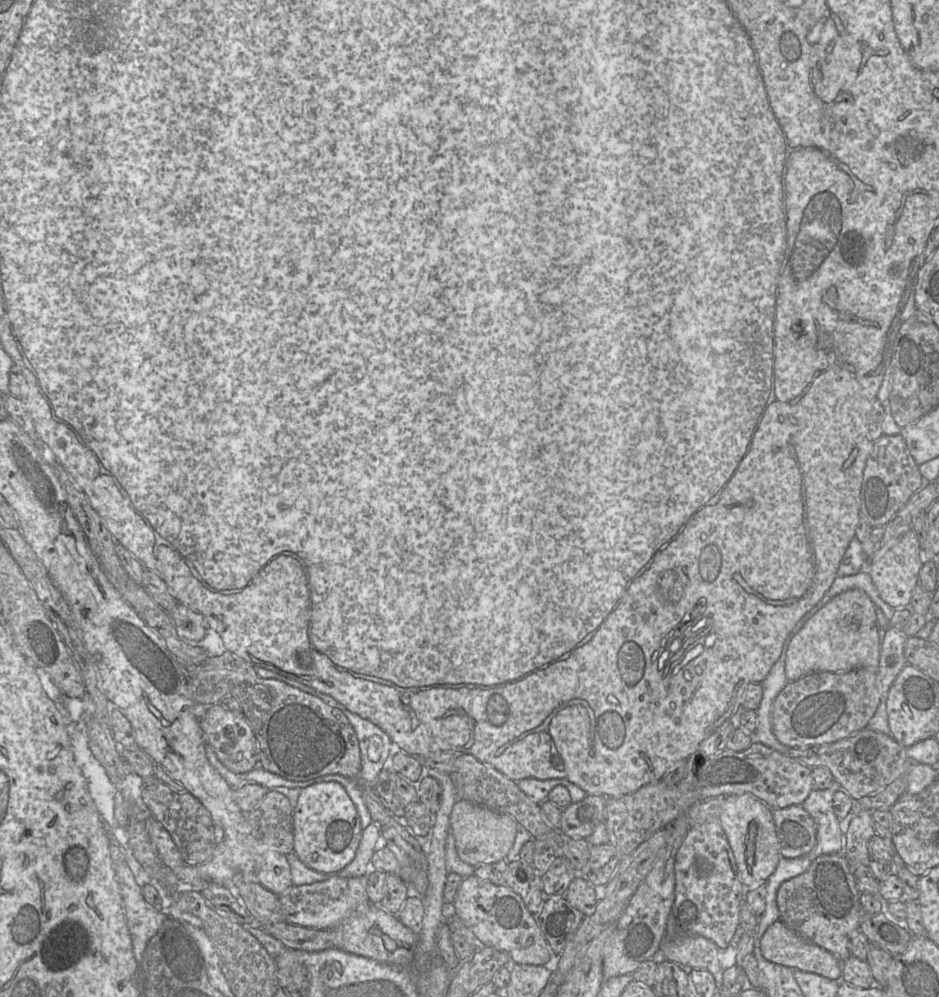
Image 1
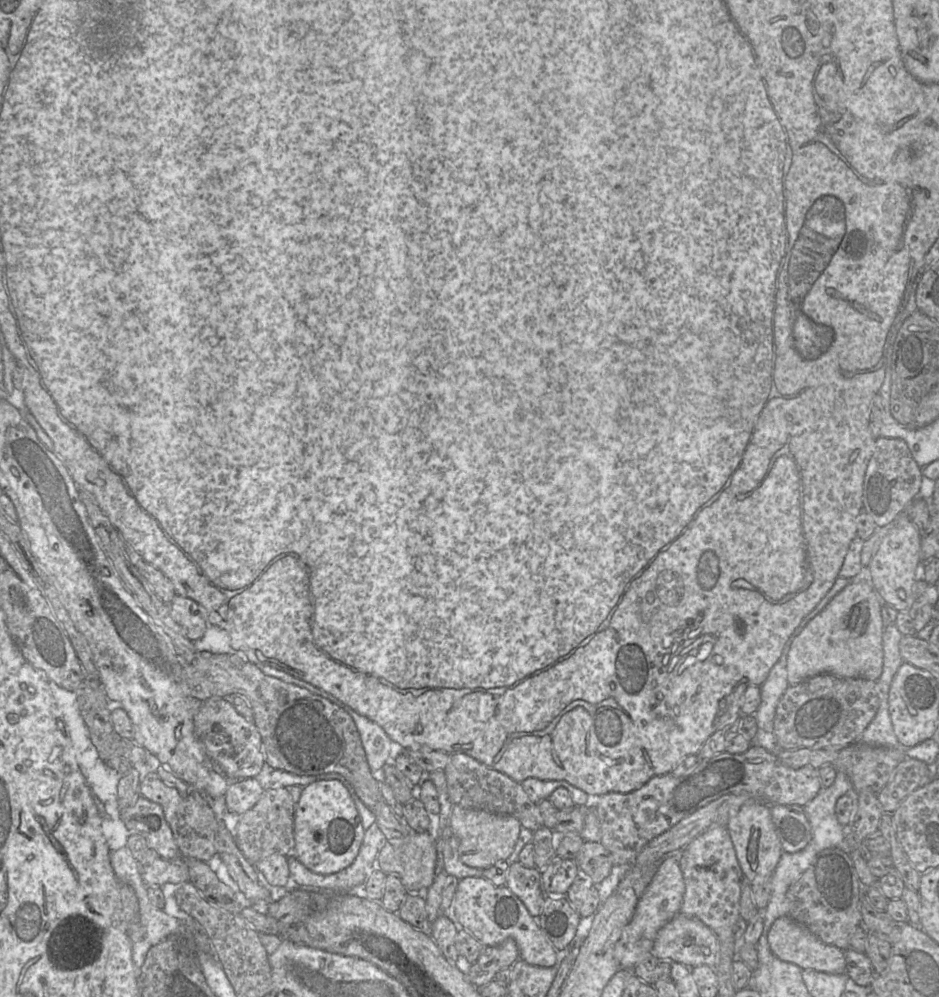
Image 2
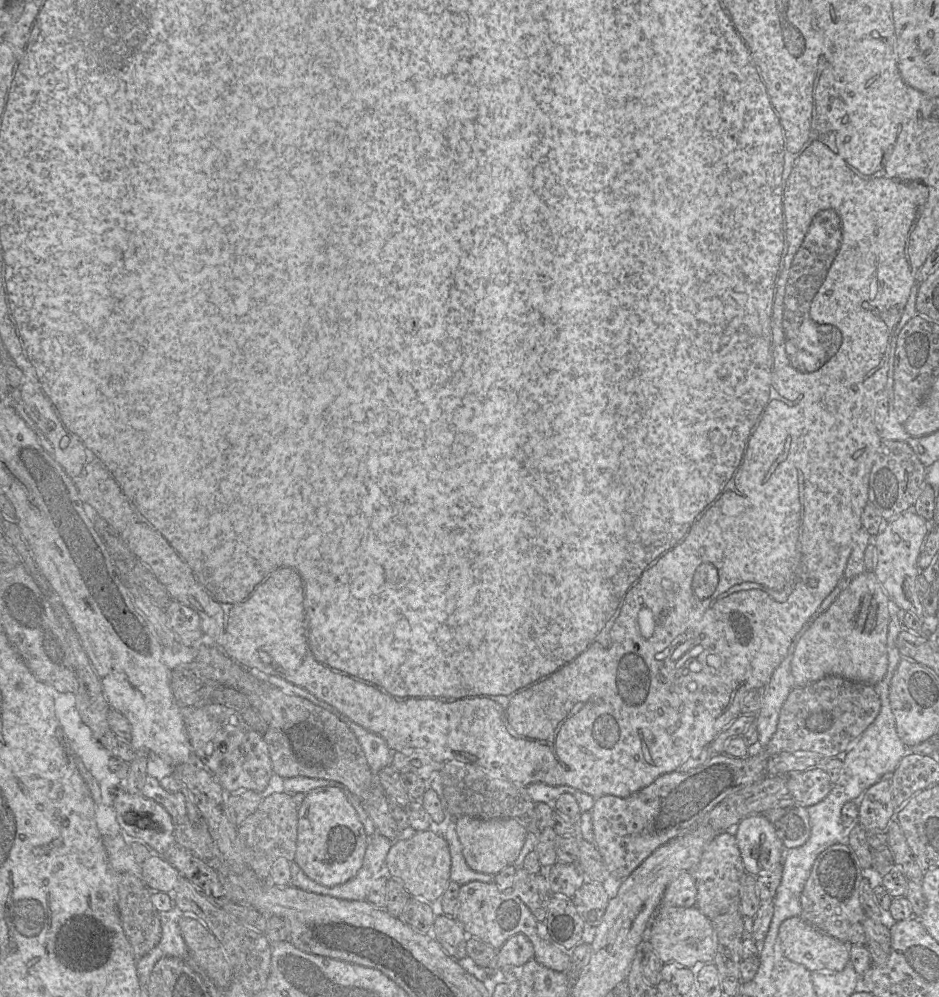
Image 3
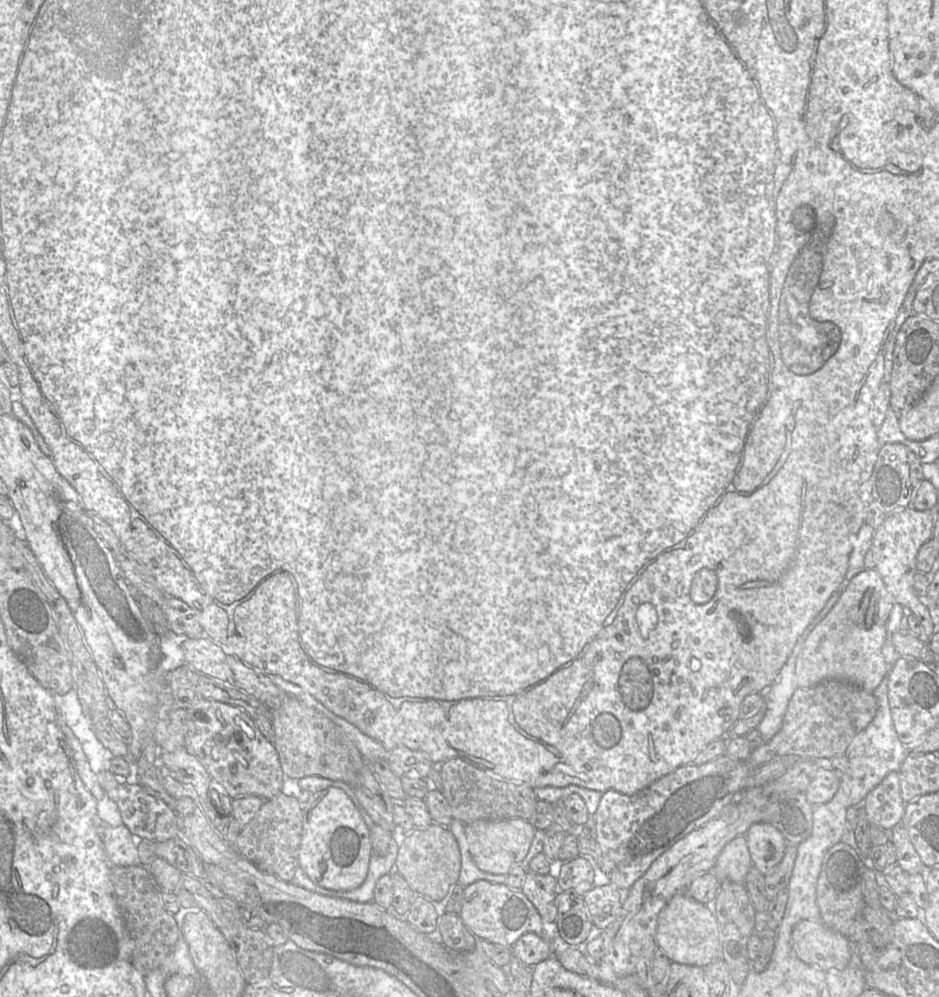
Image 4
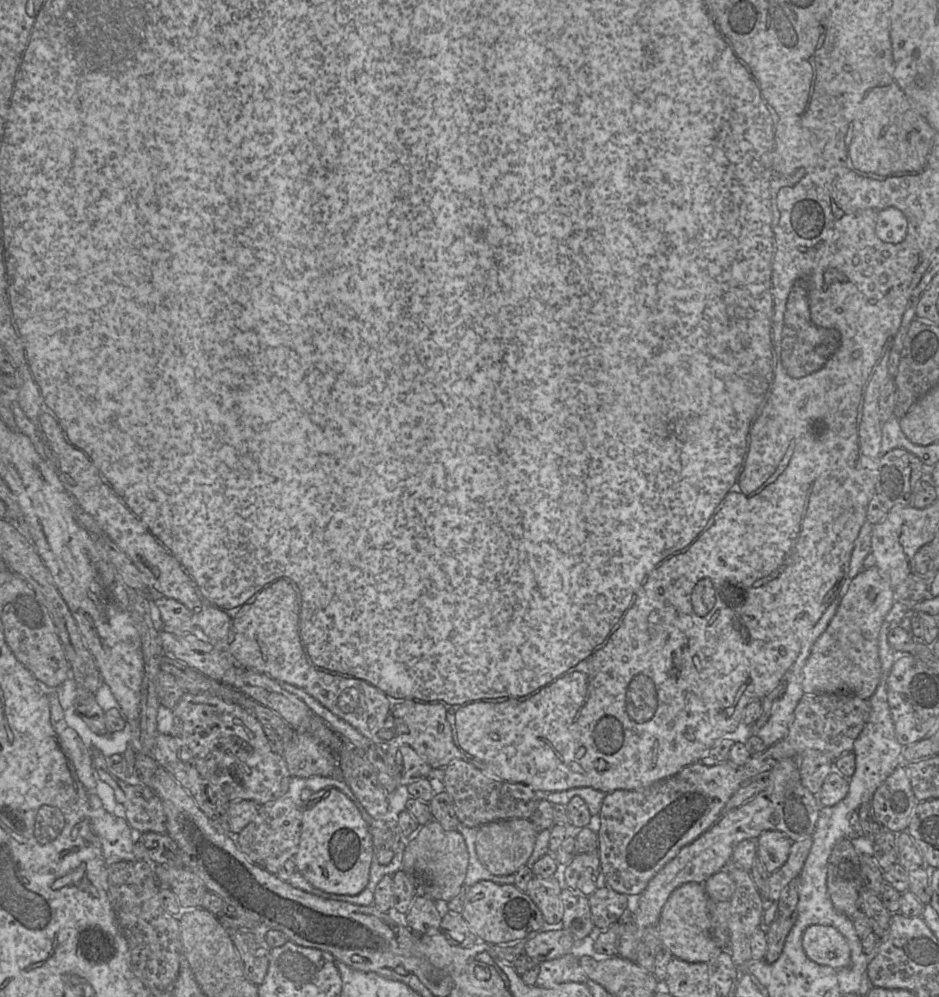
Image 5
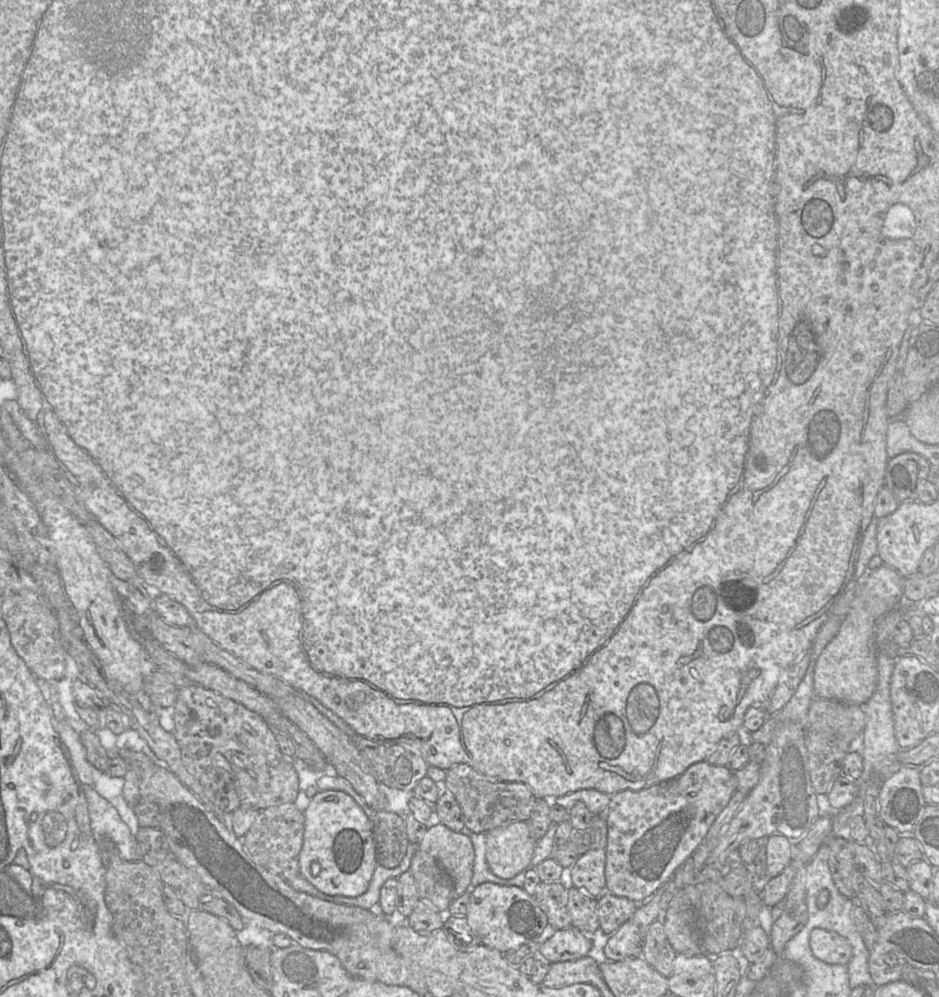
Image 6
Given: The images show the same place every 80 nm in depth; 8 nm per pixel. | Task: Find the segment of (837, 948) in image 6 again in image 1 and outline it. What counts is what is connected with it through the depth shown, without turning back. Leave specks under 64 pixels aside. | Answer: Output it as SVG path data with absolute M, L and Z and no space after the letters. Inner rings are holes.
M781 920L775 921L766 929L760 941L760 949L763 957L775 964L783 965L791 969L816 973L833 981L841 981L842 962L832 953L788 928Z

